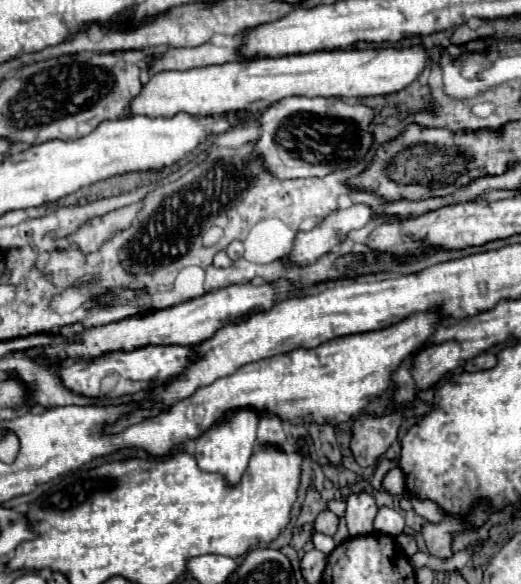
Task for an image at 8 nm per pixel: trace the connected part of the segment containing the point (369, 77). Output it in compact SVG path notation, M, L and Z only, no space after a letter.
M424 47L410 49L336 49L288 57L258 57L252 61L232 61L188 71L160 71L150 77L142 91L132 99L126 115L174 117L188 113L194 117L224 115L234 111L260 111L286 97L372 97L388 95L408 87L430 63Z

